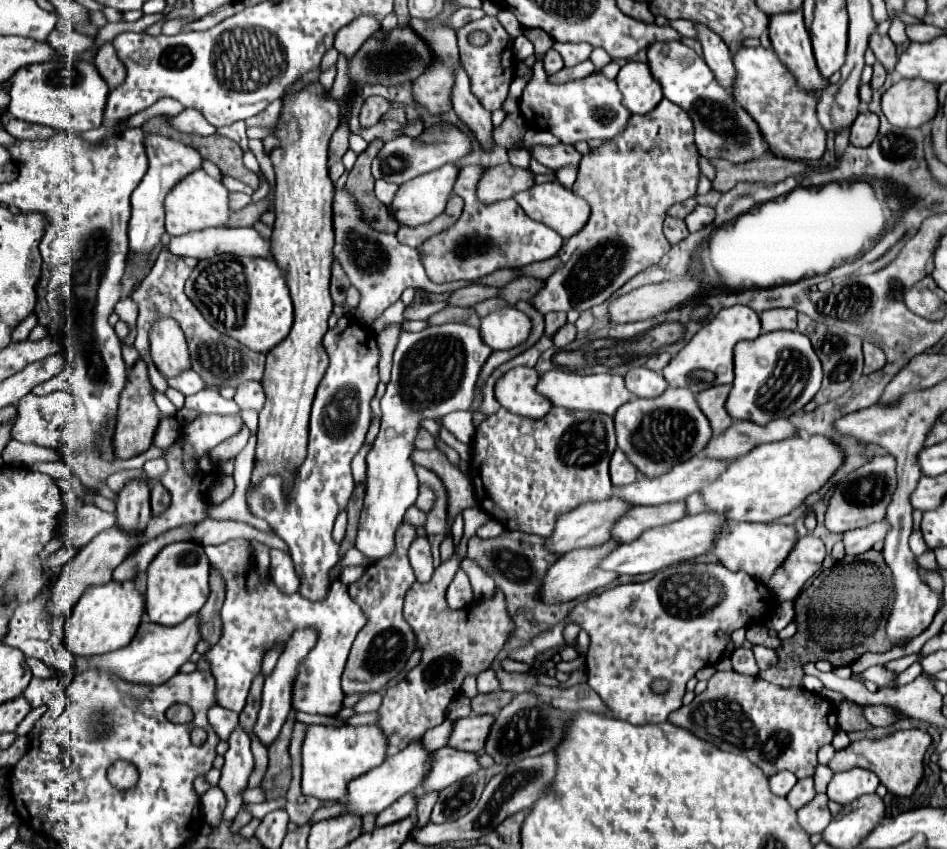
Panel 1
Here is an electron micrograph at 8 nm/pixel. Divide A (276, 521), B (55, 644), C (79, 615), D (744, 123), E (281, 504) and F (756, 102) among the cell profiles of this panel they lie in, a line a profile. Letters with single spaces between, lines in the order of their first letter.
A E
B
C
D
F

